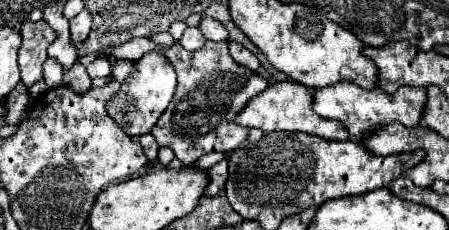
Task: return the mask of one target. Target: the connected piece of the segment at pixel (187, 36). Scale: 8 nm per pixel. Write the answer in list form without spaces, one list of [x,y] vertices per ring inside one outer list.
[[[188,27],[178,43],[180,43],[186,51],[198,51],[198,49],[206,43],[206,39],[202,37],[202,33],[200,33],[198,27]]]

